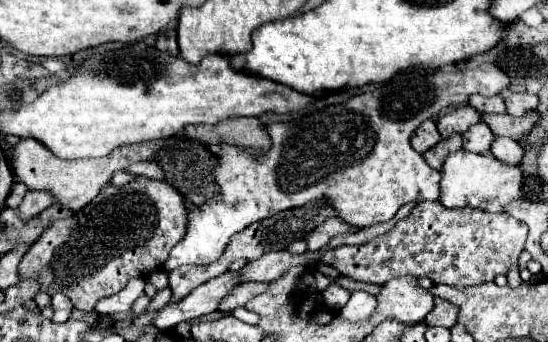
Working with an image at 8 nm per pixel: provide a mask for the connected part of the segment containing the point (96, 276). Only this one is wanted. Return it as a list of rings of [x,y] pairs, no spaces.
[[[140,176],[136,182],[126,184],[124,188],[106,186],[94,202],[84,206],[80,212],[76,212],[72,218],[54,222],[42,236],[38,244],[32,244],[28,252],[24,254],[18,274],[20,280],[30,278],[40,284],[40,290],[54,296],[56,292],[62,292],[70,298],[76,310],[90,312],[94,310],[94,304],[104,298],[118,294],[130,278],[148,278],[150,274],[158,272],[170,250],[184,238],[188,228],[188,208],[182,198],[168,182],[158,182],[152,178]]]

